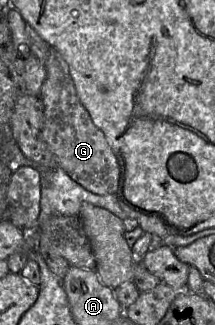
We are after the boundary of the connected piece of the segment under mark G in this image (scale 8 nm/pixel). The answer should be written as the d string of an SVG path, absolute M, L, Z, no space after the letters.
M51 46L45 68L46 78L38 96L44 105L41 136L54 155L56 166L94 194L118 193L120 171L117 158L109 147L104 133L95 126L88 111L80 102L67 62Z

